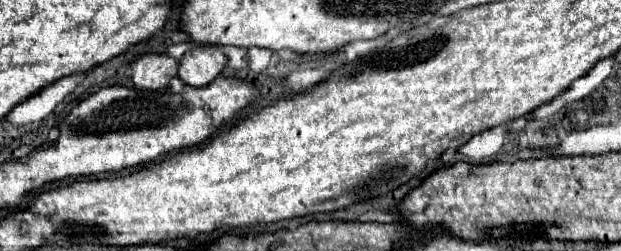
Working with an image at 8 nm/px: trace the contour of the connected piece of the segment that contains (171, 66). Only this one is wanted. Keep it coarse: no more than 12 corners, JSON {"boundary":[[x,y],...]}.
{"boundary":[[165,54],[139,58],[133,84],[163,90],[177,76],[179,60]]}

